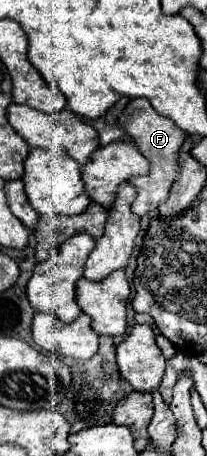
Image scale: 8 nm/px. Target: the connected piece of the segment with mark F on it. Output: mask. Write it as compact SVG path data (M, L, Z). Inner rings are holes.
M133 99L129 101L125 113L119 119L119 125L123 127L123 131L127 131L127 135L133 137L135 145L139 147L139 151L151 161L151 171L145 177L133 177L133 185L137 187L139 195L133 201L133 213L143 217L143 215L153 215L157 211L157 207L161 203L165 203L169 199L171 187L177 181L179 175L179 151L187 139L187 133L181 131L171 119L159 115L155 109L151 109L147 99Z

